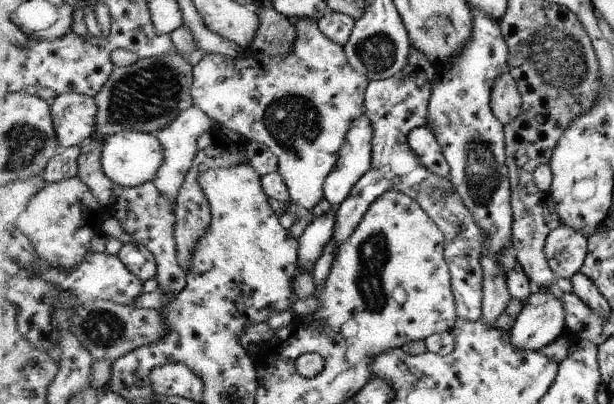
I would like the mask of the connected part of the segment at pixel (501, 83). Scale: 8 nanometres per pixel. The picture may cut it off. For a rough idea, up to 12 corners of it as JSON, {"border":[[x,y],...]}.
{"border":[[508,69],[494,82],[492,110],[510,125],[521,114],[521,94]]}

